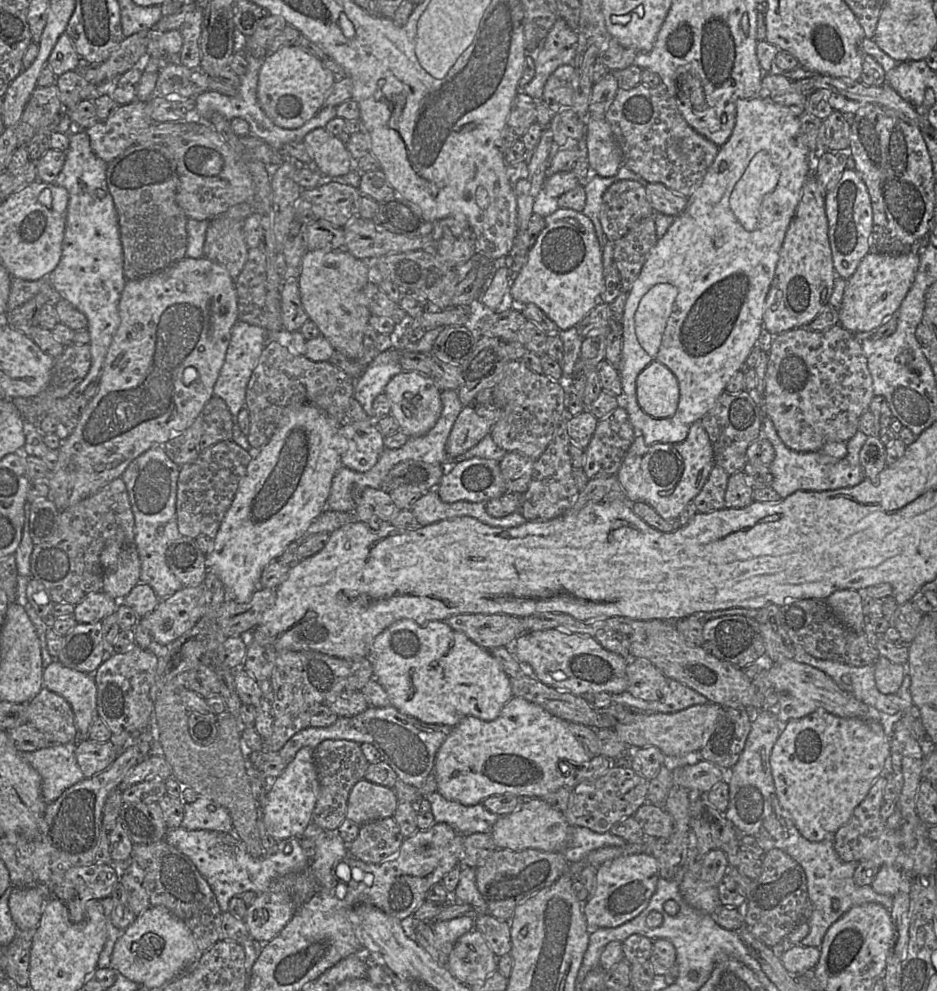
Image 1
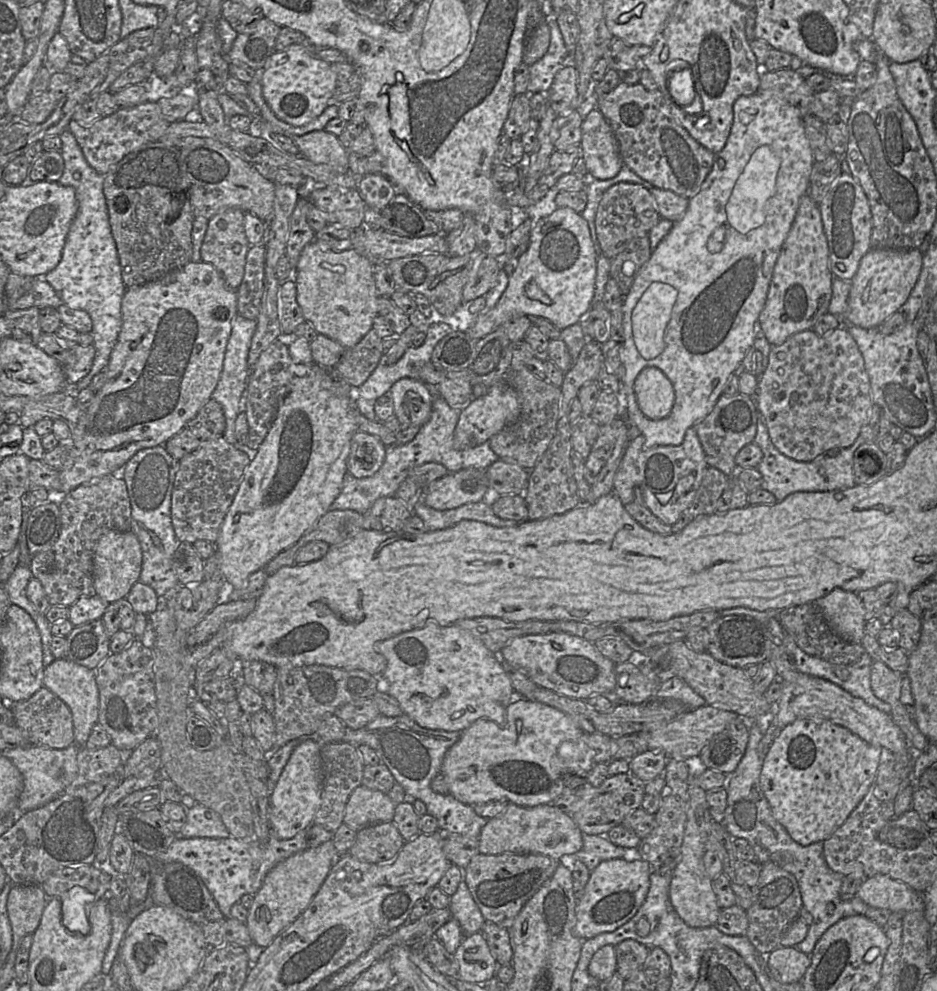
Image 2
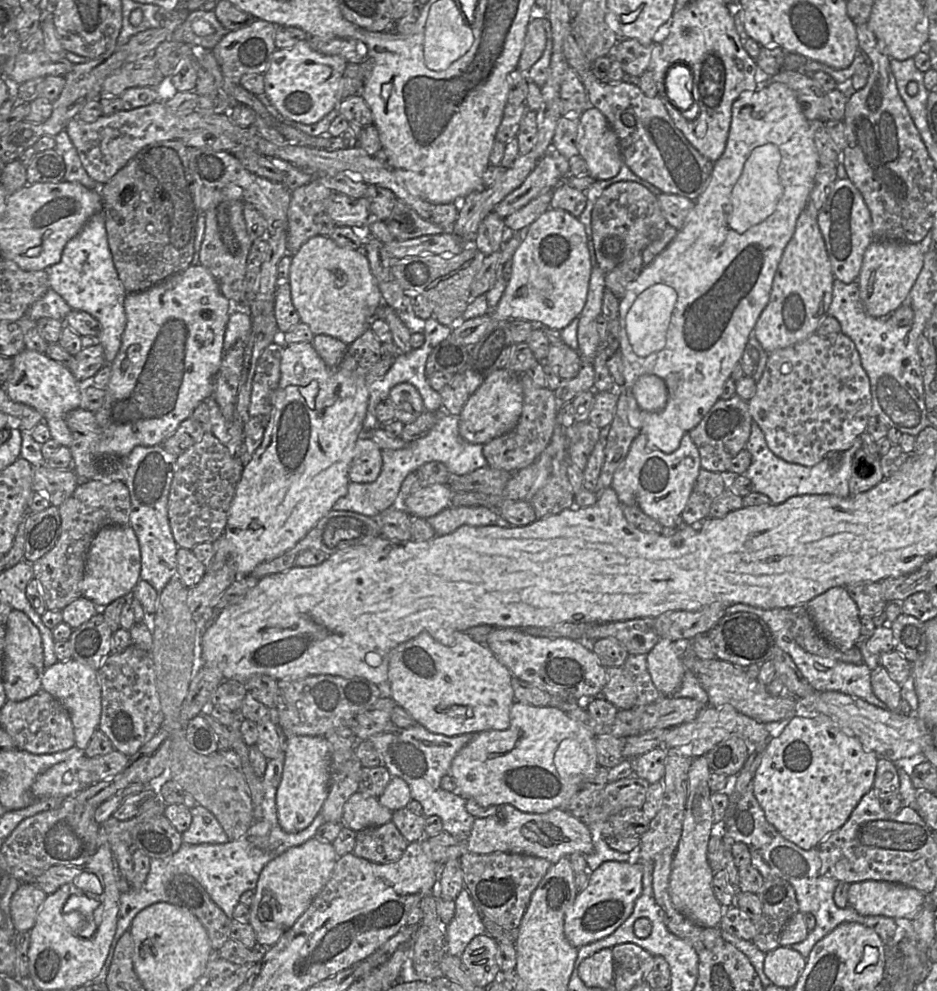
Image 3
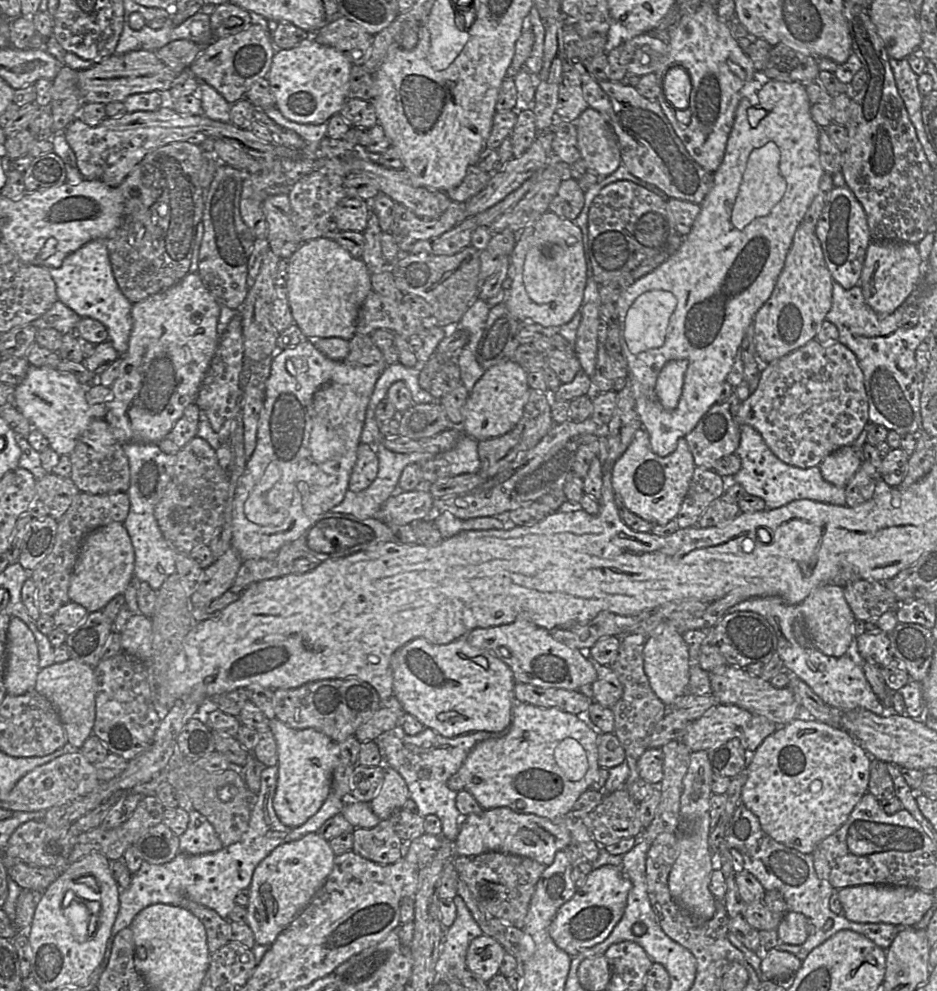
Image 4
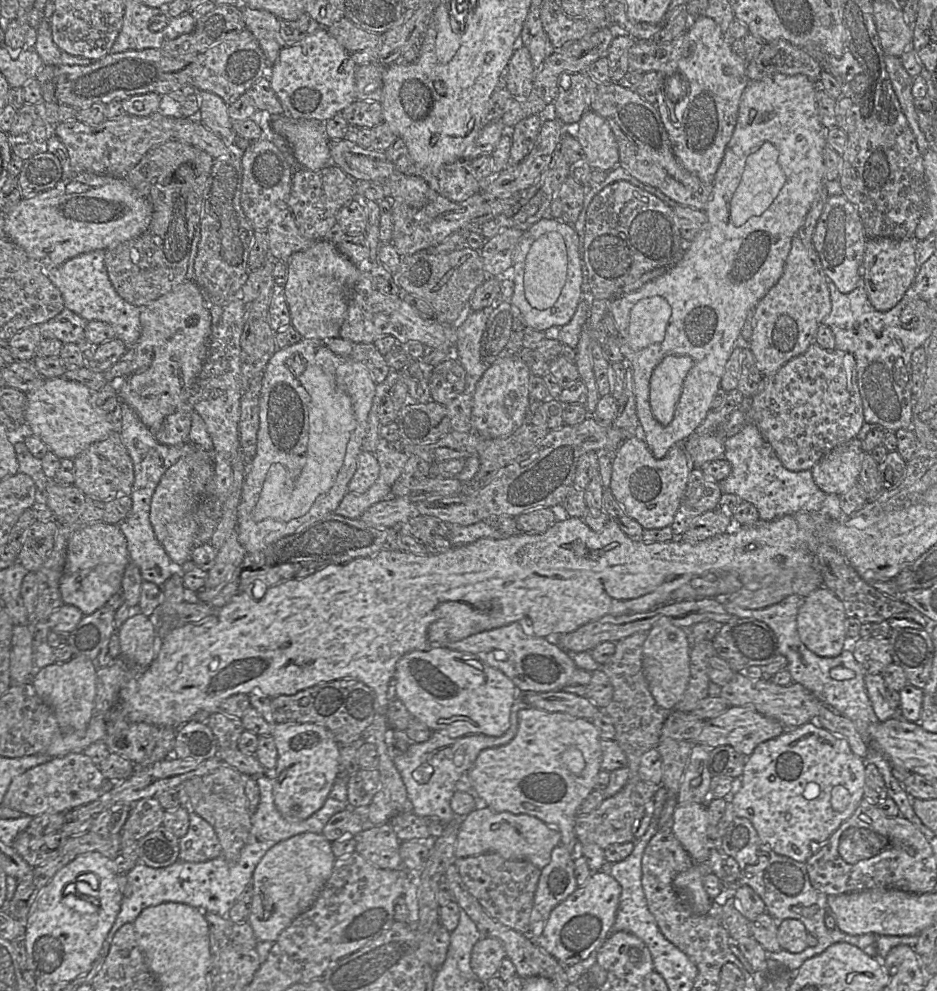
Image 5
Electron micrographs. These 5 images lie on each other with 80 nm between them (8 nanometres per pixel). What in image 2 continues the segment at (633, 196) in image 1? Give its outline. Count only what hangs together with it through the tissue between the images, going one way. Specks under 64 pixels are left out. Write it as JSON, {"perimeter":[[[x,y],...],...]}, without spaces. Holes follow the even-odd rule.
{"perimeter":[[[631,182],[612,185],[604,192],[595,216],[596,235],[602,253],[611,260],[622,252],[632,239],[648,235],[660,218],[654,197],[643,185]]]}

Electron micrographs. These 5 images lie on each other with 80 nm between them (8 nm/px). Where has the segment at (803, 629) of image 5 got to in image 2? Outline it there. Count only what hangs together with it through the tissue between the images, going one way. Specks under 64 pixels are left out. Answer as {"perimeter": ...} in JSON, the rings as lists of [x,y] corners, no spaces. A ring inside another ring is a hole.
{"perimeter":[[[835,588],[815,602],[830,628],[843,640],[861,644],[865,635],[865,610],[857,593]]]}

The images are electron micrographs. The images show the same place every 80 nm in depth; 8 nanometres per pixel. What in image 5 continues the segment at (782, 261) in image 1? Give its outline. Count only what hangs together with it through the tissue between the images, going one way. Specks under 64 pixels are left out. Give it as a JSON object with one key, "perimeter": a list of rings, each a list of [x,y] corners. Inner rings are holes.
{"perimeter":[[[796,235],[781,278],[756,306],[756,326],[750,348],[763,376],[774,374],[815,343],[818,328],[831,309],[828,278],[813,242],[802,241]]]}

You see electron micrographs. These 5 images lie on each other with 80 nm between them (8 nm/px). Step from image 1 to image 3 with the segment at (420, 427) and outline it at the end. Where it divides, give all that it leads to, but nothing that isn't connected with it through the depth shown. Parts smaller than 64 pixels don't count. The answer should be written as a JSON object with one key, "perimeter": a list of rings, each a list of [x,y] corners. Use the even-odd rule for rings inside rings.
{"perimeter":[[[410,383],[395,385],[389,392],[389,398],[394,404],[395,419],[404,425],[414,422],[426,411],[419,391]]]}

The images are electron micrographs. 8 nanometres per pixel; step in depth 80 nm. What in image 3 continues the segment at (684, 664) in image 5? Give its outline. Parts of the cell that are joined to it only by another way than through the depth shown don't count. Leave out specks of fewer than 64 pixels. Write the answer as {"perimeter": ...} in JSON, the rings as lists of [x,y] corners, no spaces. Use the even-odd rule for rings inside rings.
{"perimeter":[[[663,639],[647,654],[652,682],[663,696],[673,696],[680,688],[686,669],[678,643]]]}

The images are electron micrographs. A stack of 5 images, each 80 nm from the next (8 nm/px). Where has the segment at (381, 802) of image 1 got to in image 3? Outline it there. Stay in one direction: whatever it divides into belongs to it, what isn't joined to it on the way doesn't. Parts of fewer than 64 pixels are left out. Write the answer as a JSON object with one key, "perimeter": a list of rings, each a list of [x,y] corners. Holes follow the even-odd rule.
{"perimeter":[[[356,791],[343,809],[342,825],[358,832],[371,826],[390,822],[393,812],[381,805],[376,797],[368,797]]]}

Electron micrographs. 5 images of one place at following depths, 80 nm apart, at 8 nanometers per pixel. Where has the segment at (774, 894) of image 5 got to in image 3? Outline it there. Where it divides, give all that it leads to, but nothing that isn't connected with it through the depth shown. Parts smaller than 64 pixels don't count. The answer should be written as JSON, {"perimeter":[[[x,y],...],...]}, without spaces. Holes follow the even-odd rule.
{"perimeter":[[[752,782],[749,783],[738,800],[731,817],[728,818],[728,836],[734,842],[743,842],[748,846],[751,854],[751,865],[761,873],[764,879],[766,877],[779,877],[788,881],[795,889],[799,912],[803,914],[811,913],[815,917],[815,928],[808,933],[806,939],[801,943],[789,946],[804,958],[808,958],[816,943],[844,922],[858,922],[872,928],[890,951],[892,946],[897,943],[898,926],[895,919],[882,915],[861,915],[849,905],[839,908],[835,904],[833,895],[839,882],[830,876],[821,874],[822,863],[818,848],[803,850],[793,842],[785,839],[767,821],[764,810],[754,795]]]}

